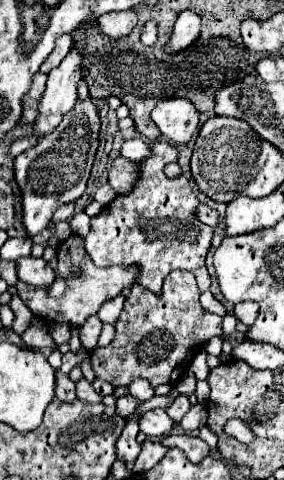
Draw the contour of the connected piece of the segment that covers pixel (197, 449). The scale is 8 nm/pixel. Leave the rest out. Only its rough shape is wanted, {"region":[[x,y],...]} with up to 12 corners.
{"region":[[187,434],[163,436],[161,444],[179,448],[191,462],[209,456],[201,438]]}

